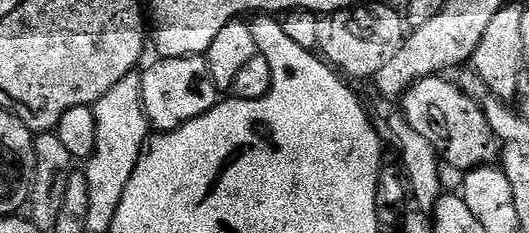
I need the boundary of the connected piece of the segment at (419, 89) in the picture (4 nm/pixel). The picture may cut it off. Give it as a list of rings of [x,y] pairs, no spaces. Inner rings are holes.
[[[445,77],[420,79],[405,90],[399,106],[409,111],[407,122],[421,135],[435,137],[438,156],[446,164],[458,167],[461,173],[472,171],[474,167],[493,165],[498,162],[501,144],[491,129],[483,109],[467,93],[457,88],[456,82],[449,83]]]

